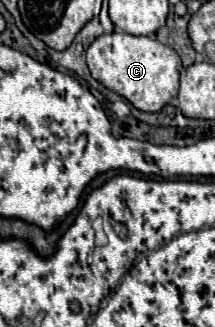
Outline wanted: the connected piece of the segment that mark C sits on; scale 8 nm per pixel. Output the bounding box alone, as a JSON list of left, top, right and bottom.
[86,31,182,113]

